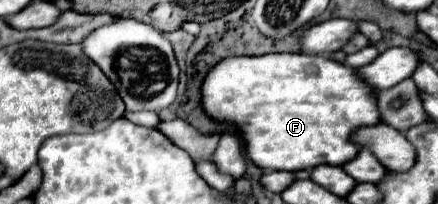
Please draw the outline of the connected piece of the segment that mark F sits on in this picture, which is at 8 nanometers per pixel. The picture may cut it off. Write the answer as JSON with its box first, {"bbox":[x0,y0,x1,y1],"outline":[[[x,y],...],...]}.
{"bbox":[201,53,381,171],"outline":[[[267,53],[259,57],[227,57],[207,73],[201,93],[207,115],[235,123],[245,139],[249,159],[267,171],[313,169],[321,163],[345,165],[361,151],[361,147],[351,141],[351,135],[359,127],[381,123],[377,91],[353,67],[323,55]]]}

